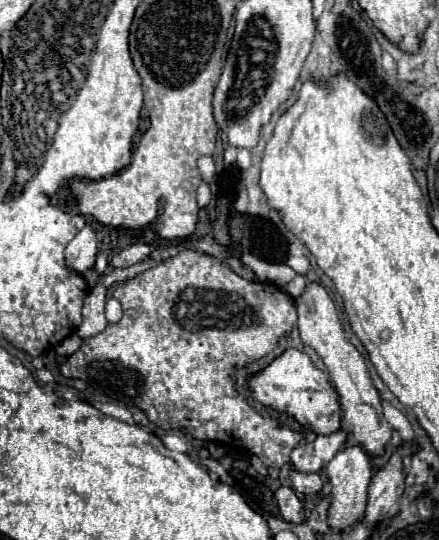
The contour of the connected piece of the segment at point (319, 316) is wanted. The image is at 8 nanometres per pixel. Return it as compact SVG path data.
M309 283L307 289L303 291L303 295L299 295L295 299L295 303L297 303L297 313L299 313L299 321L297 321L299 335L301 335L303 343L311 345L319 353L319 357L323 359L323 363L331 375L331 381L339 395L343 425L347 429L351 429L351 435L355 437L355 441L359 445L363 445L363 449L369 457L381 457L385 453L385 445L391 439L391 427L383 419L381 399L379 399L377 389L371 383L367 365L365 365L361 353L345 337L331 297L327 295L327 291L321 285Z

